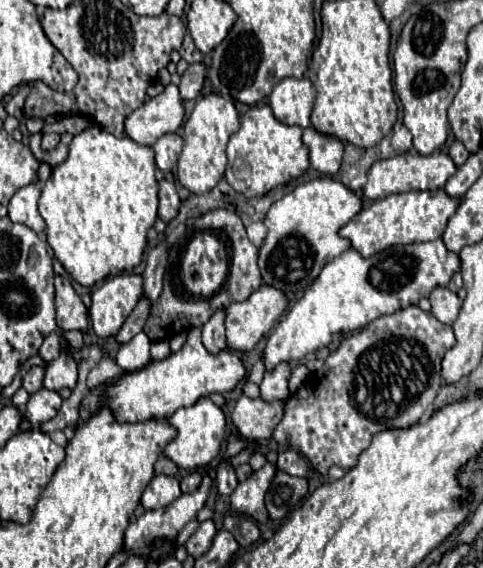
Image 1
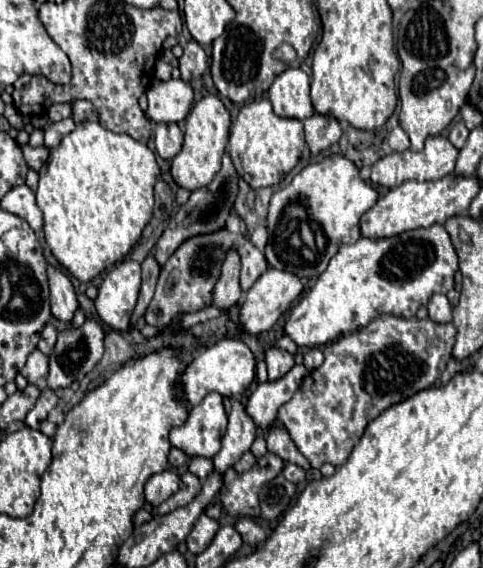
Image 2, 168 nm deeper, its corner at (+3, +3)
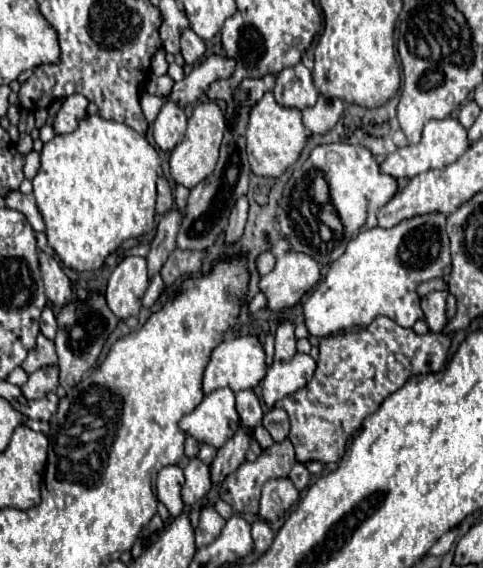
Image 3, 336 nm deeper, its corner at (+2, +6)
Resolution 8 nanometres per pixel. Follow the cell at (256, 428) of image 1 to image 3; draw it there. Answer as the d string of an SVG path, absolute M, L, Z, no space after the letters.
M296 354L288 362L274 362L268 368L268 374L260 382L262 400L268 408L274 408L278 400L300 390L314 376L316 362L310 354Z

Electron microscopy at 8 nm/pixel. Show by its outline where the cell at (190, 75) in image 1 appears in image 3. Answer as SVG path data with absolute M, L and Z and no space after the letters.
M186 28L184 34L182 34L182 56L184 56L184 62L186 64L196 64L202 56L204 56L204 40L192 30L192 28Z

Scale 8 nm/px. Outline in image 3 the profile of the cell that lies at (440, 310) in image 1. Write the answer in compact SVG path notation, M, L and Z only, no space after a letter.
M430 292L422 298L422 310L424 318L428 322L428 328L432 332L442 332L448 324L446 316L446 296L448 292Z

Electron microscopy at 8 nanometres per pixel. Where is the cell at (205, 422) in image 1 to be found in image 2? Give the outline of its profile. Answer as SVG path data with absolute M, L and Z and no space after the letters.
M209 393L191 409L185 425L171 429L171 445L195 457L215 457L221 449L221 437L227 429L223 395Z

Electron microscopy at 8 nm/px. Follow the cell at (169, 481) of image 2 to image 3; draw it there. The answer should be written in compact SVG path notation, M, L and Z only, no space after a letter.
M166 466L158 472L156 496L170 510L172 516L182 514L182 510L184 510L184 504L180 498L182 484L184 484L184 474L178 466Z

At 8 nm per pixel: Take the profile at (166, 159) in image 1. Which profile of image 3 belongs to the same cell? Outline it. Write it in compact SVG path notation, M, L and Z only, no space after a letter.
M166 102L154 120L154 140L164 150L170 152L178 142L182 142L186 132L186 116L184 110L174 102Z

